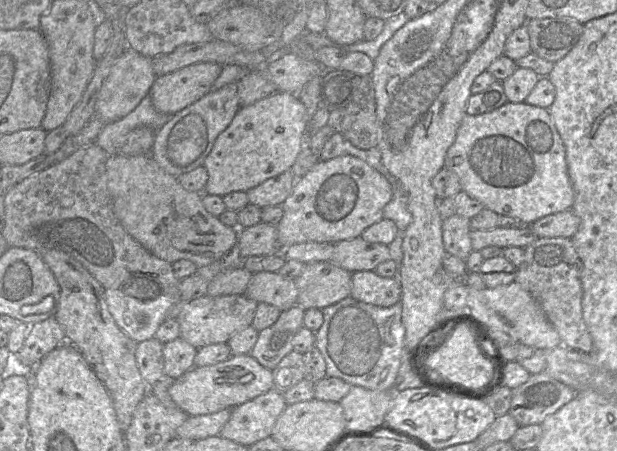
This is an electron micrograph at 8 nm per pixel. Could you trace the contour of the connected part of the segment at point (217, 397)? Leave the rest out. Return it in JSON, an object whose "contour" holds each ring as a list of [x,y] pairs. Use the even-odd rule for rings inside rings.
{"contour":[[[250,354],[232,355],[227,360],[204,367],[193,367],[177,378],[169,389],[174,404],[189,416],[209,415],[227,408],[235,408],[274,389],[273,371],[262,366]]]}

